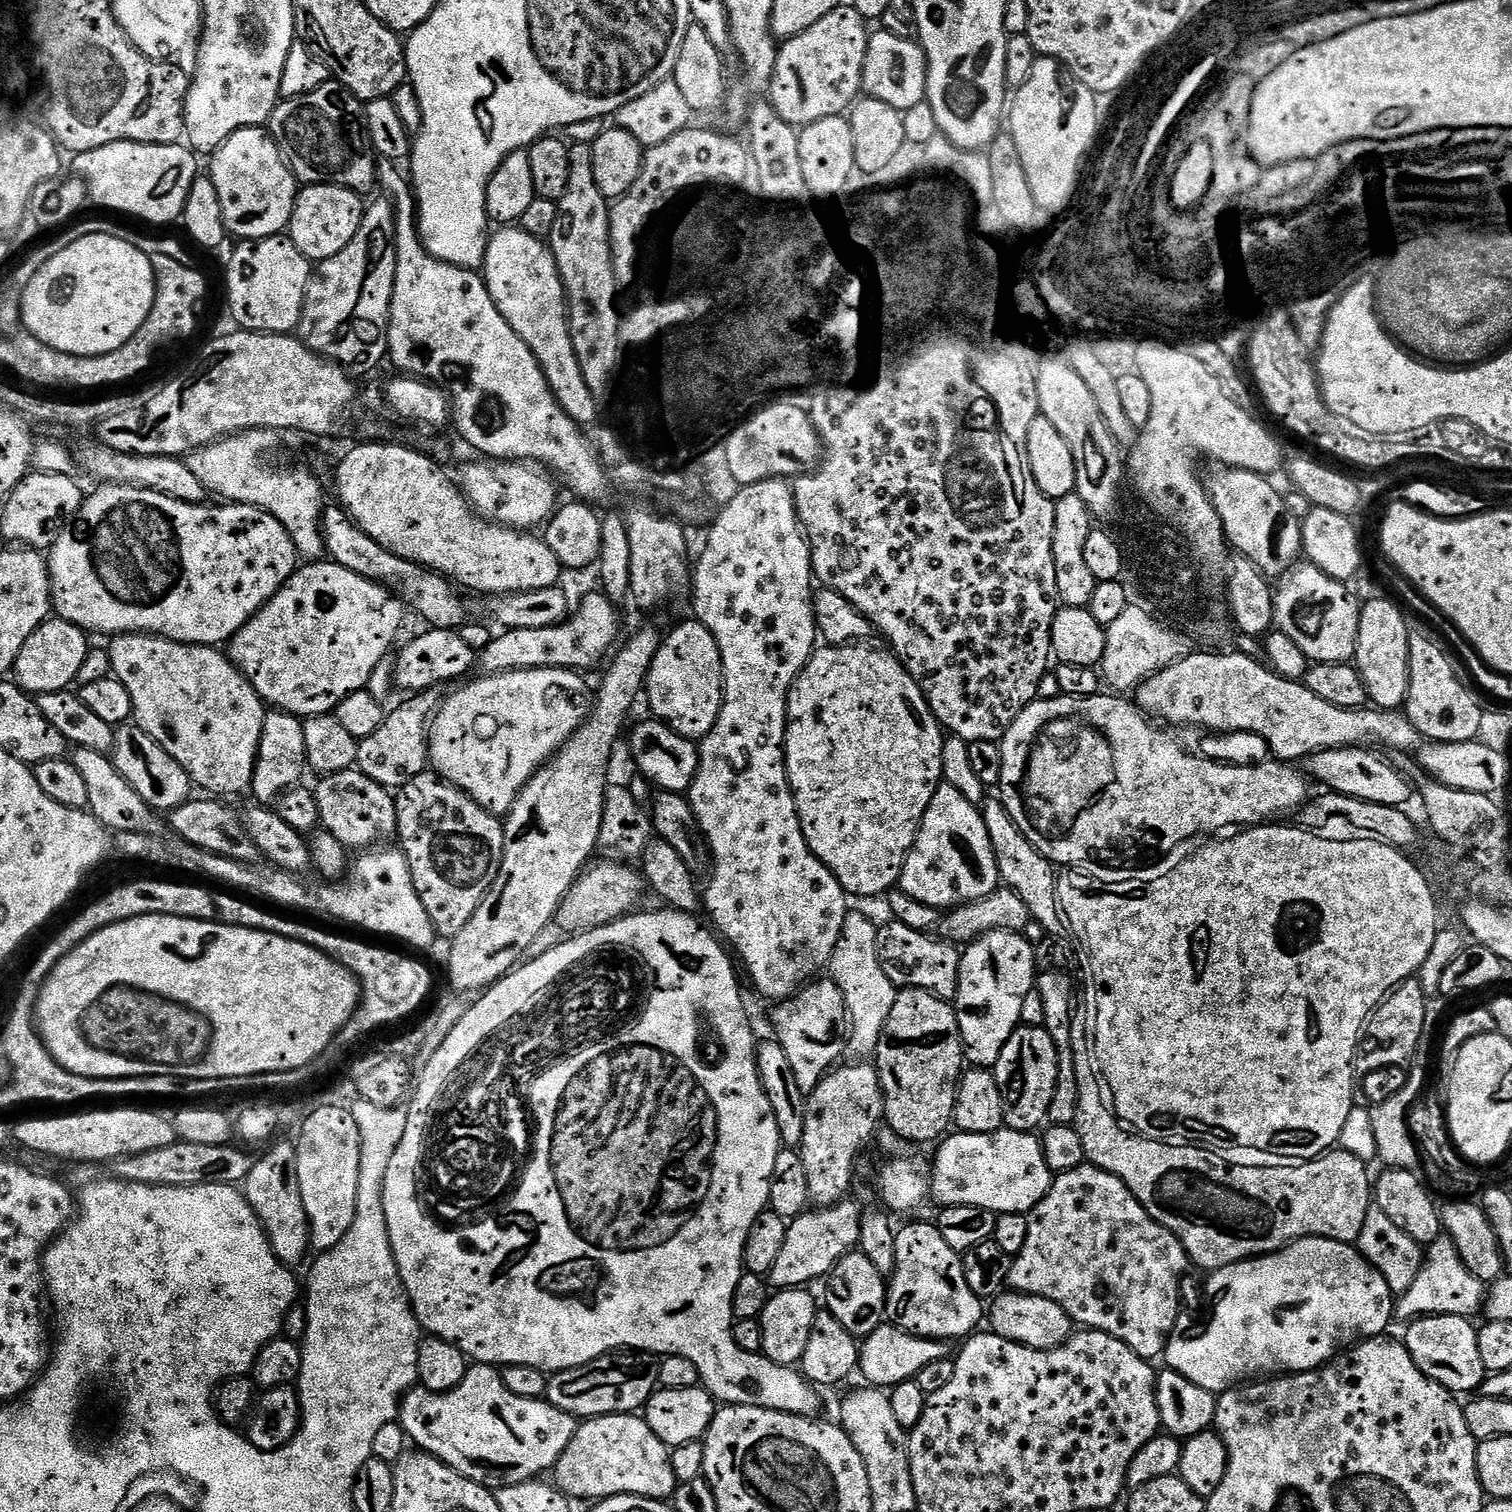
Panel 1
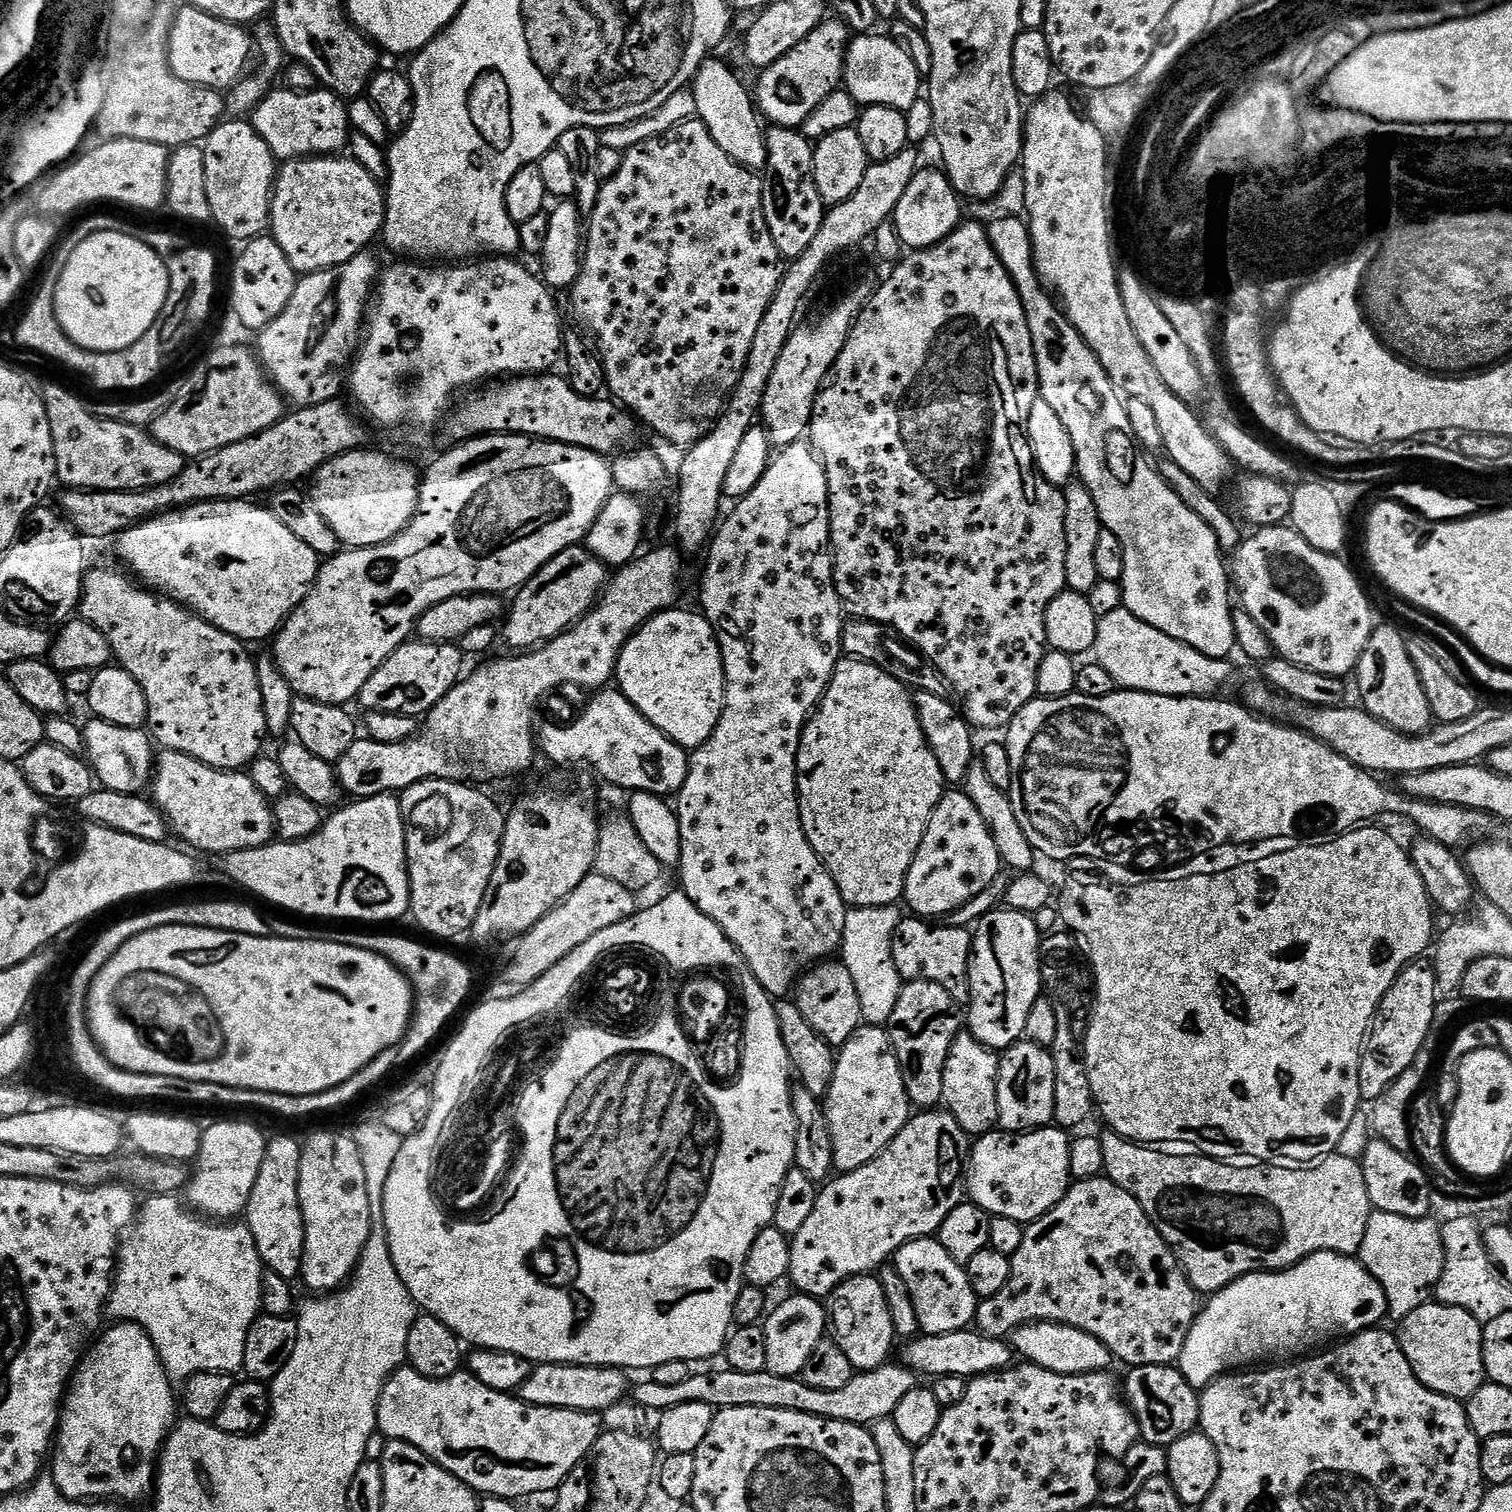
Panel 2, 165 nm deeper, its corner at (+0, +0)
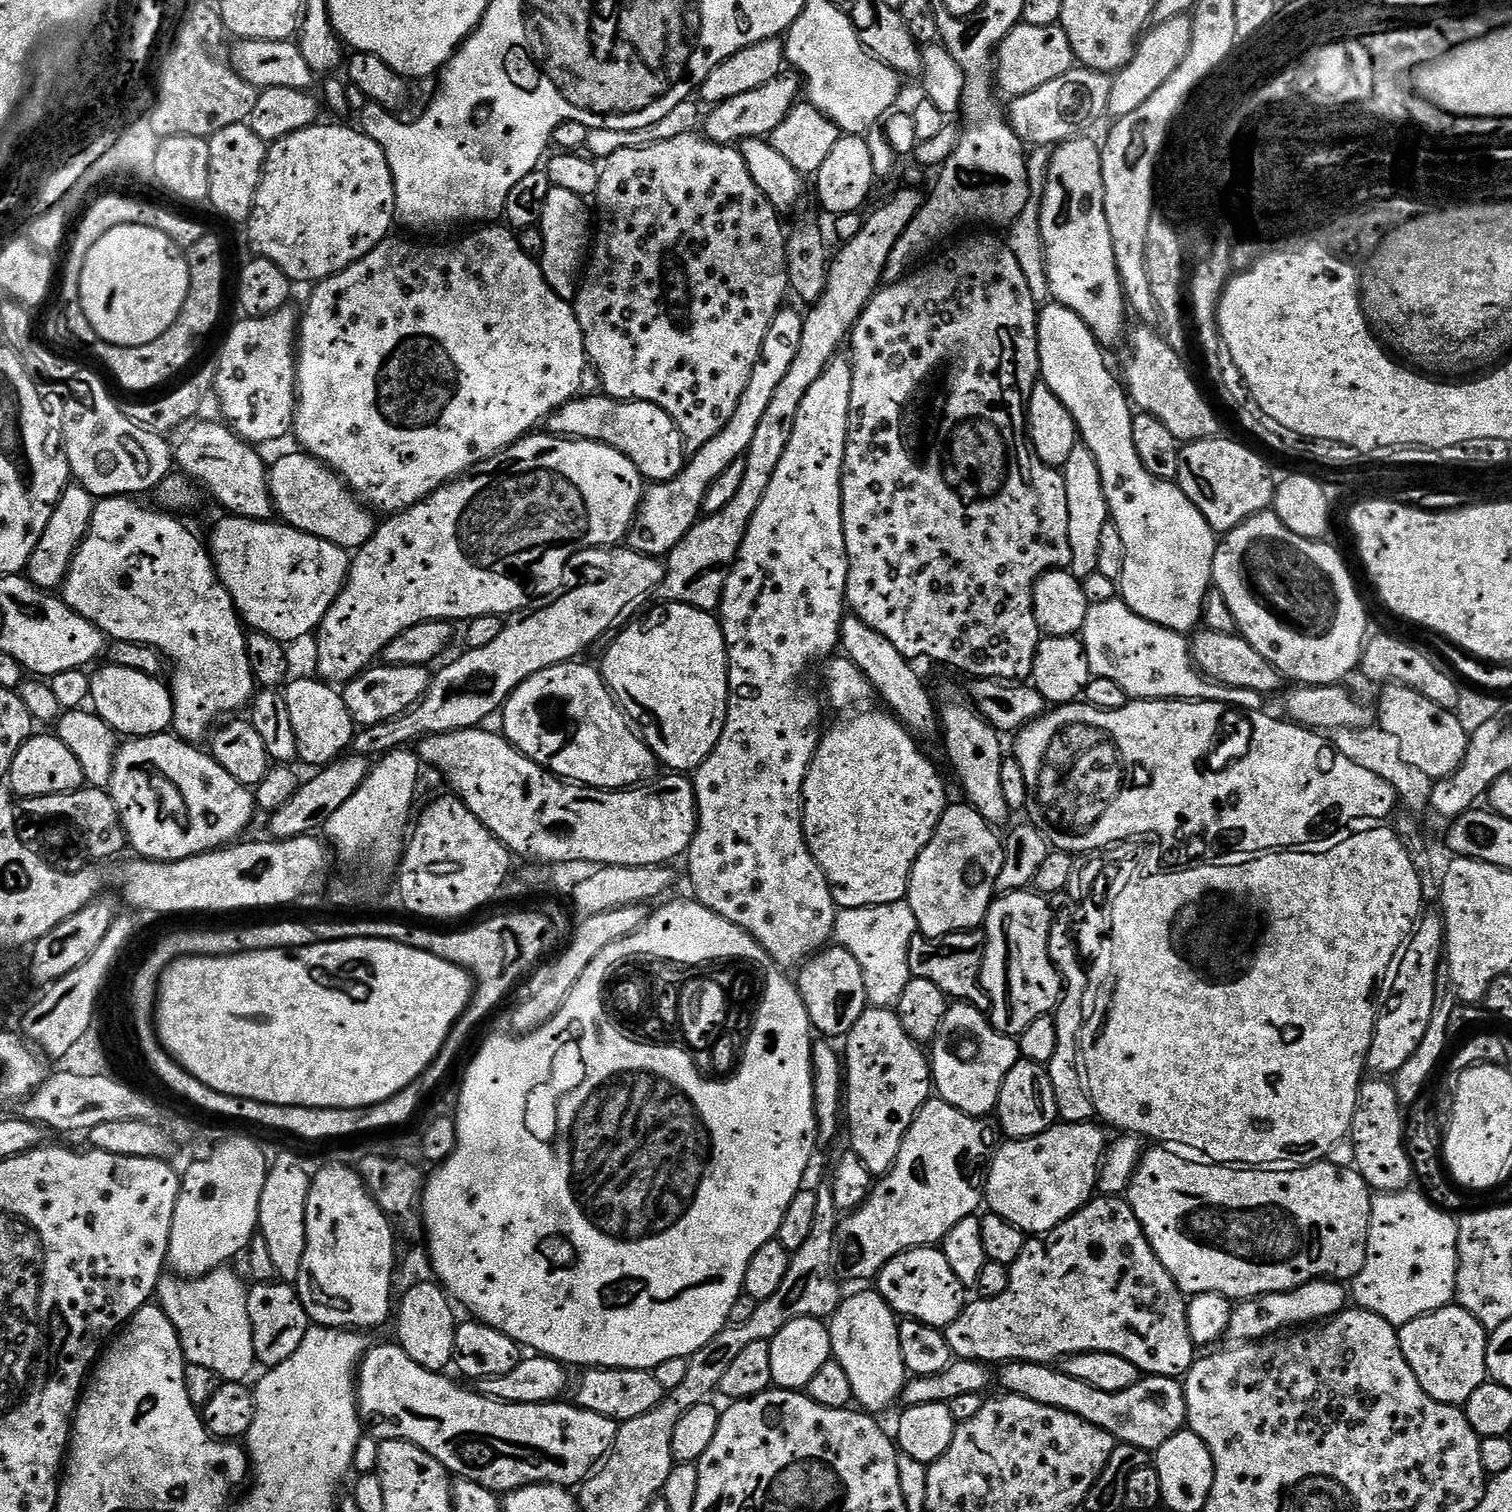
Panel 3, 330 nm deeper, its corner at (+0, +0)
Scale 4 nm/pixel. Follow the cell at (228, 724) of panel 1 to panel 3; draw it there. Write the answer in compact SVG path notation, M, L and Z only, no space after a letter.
M110 496L101 499L97 503L92 515L92 525L88 527L88 537L80 544L76 552L76 557L72 560L72 565L68 568L68 576L62 585L62 599L68 607L73 608L78 615L86 618L94 626L98 626L105 637L113 641L134 642L135 644L145 644L151 648L156 648L170 661L170 691L172 694L172 727L171 731L179 736L181 740L189 742L200 742L200 739L207 737L213 731L215 722L219 716L227 717L229 714L236 714L239 708L247 709L252 703L254 693L258 685L256 677L252 675L250 658L248 657L248 637L245 625L240 619L240 613L236 610L236 604L230 598L230 594L224 589L224 583L216 575L216 566L212 563L209 549L180 521L175 515L155 507L143 508L141 501L127 496Z

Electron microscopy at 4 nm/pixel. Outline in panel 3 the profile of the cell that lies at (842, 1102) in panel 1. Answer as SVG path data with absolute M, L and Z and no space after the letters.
M867 1007L862 1018L854 1022L842 1046L843 1071L846 1073L846 1128L850 1150L866 1162L873 1177L887 1174L896 1165L898 1150L906 1130L914 1122L918 1110L933 1095L932 1065L921 1045L902 1026L900 1016L891 1008Z

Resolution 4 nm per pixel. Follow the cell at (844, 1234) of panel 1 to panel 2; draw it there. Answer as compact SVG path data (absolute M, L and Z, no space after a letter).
M920 1110L909 1119L908 1124L900 1133L890 1142L890 1146L878 1158L874 1158L866 1166L862 1166L853 1172L846 1172L837 1175L835 1178L827 1181L817 1191L816 1201L814 1202L814 1210L810 1213L810 1218L802 1226L802 1230L798 1230L796 1236L791 1237L792 1249L790 1250L790 1270L788 1271L788 1280L793 1284L797 1293L806 1296L815 1296L817 1298L831 1297L833 1290L842 1282L846 1282L851 1276L866 1276L875 1273L884 1267L895 1257L897 1250L903 1244L911 1240L922 1240L932 1238L937 1235L942 1226L942 1222L946 1222L946 1214L950 1214L950 1210L957 1208L959 1204L965 1203L966 1200L966 1161L970 1151L970 1138L962 1130L962 1126L958 1126L958 1122L947 1110Z

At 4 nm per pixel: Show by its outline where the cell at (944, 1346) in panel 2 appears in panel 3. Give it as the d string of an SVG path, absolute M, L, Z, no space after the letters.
M1010 1360L999 1365L998 1384L999 1380L1005 1393L1030 1398L1030 1402L1038 1402L1042 1406L1066 1410L1106 1430L1117 1442L1145 1450L1160 1448L1162 1442L1166 1442L1175 1432L1185 1427L1188 1418L1183 1383L1171 1376L1145 1375L1126 1390L1107 1392L1086 1382L1078 1382L1078 1378L1070 1378L1070 1374L1061 1372L1059 1367L1051 1363L1035 1364L1025 1360Z

